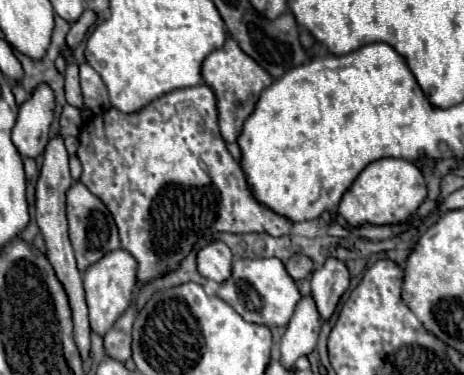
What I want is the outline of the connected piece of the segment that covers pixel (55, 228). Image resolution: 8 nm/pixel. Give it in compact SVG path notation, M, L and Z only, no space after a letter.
M56 135L44 151L44 165L40 171L40 179L36 183L36 221L42 231L44 243L46 243L46 259L52 263L56 277L66 289L70 307L72 307L72 321L74 321L74 341L80 351L82 359L88 359L90 355L90 327L88 327L88 307L84 301L84 289L82 289L82 275L76 269L74 251L68 239L68 225L66 225L66 191L72 185L72 177L68 171L68 153L64 147L64 141L60 135Z

